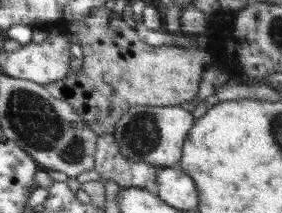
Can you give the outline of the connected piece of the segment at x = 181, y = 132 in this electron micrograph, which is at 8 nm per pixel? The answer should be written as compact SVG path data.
M180 105L155 107L133 106L123 114L116 124L113 132L121 153L134 162L149 162L160 167L176 166L184 150L185 140L189 138L189 132L193 128L194 118L190 111Z

